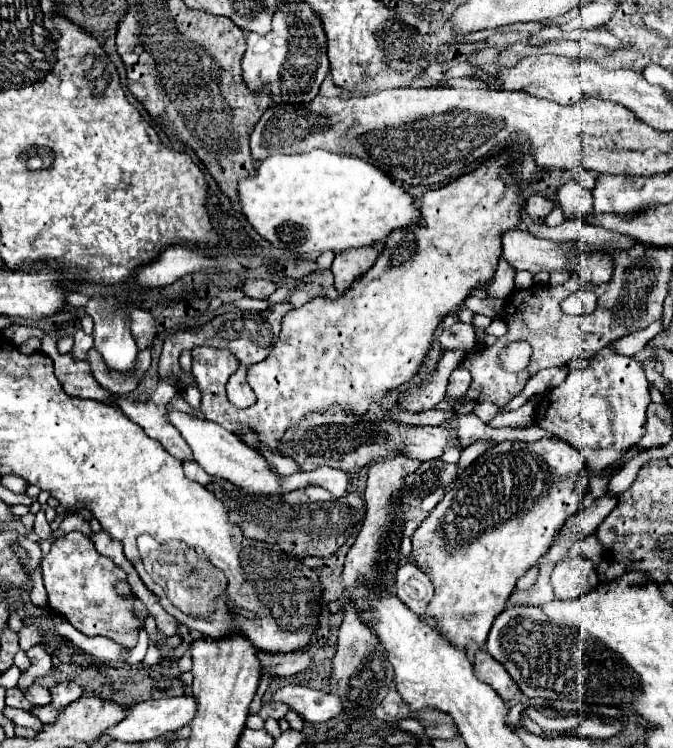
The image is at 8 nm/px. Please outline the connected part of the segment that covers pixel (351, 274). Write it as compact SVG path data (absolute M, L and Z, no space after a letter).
M374 245L370 247L350 247L350 251L336 253L332 263L332 273L336 281L338 295L344 293L354 279L358 279L362 273L366 273L378 257L378 251Z

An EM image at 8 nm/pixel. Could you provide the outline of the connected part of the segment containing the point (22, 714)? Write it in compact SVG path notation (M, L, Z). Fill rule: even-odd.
M6 706L3 713L5 717L8 717L8 719L13 721L15 725L19 725L25 728L31 728L35 732L40 732L43 728L43 723L41 723L37 717L22 709L13 709Z

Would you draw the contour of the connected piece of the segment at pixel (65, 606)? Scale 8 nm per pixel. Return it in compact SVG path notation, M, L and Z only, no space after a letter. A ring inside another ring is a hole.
M72 531L56 539L52 549L42 557L40 569L48 593L48 607L64 617L74 629L88 637L108 637L126 647L136 645L138 627L142 623L142 605L138 599L124 599L114 591L114 583L126 579L126 573L108 557L102 557L88 537Z

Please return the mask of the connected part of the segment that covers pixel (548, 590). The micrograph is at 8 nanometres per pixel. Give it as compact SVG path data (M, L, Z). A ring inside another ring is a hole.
M542 563L538 565L538 579L536 583L526 591L514 591L508 599L508 605L544 605L554 599L554 589L550 587L550 575L552 575L554 563Z

